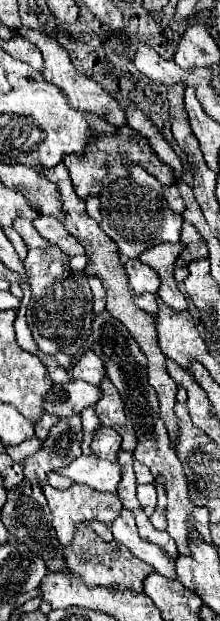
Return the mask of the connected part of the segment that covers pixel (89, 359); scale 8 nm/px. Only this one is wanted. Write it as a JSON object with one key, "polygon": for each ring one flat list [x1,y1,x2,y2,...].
{"polygon":[[85,351,83,357,71,367,73,379,81,379,81,381,87,381,91,385,99,385,103,375,105,375,103,363,99,361,99,357,93,351]]}

